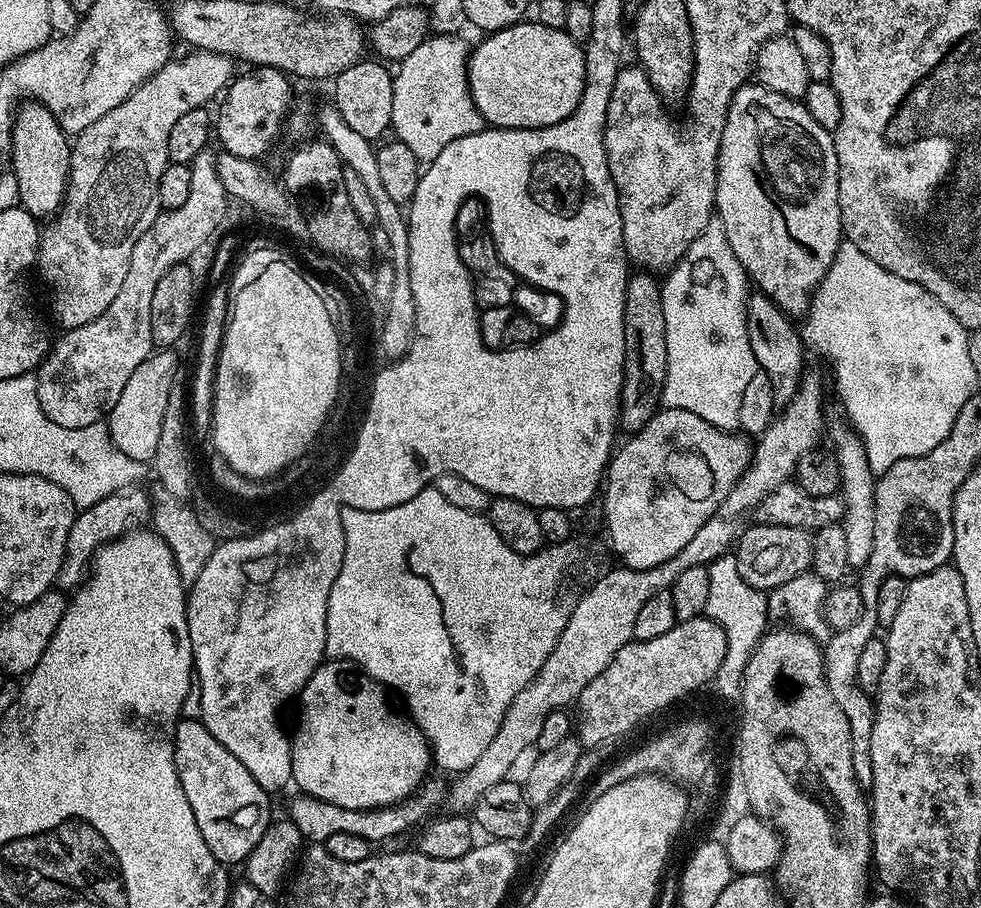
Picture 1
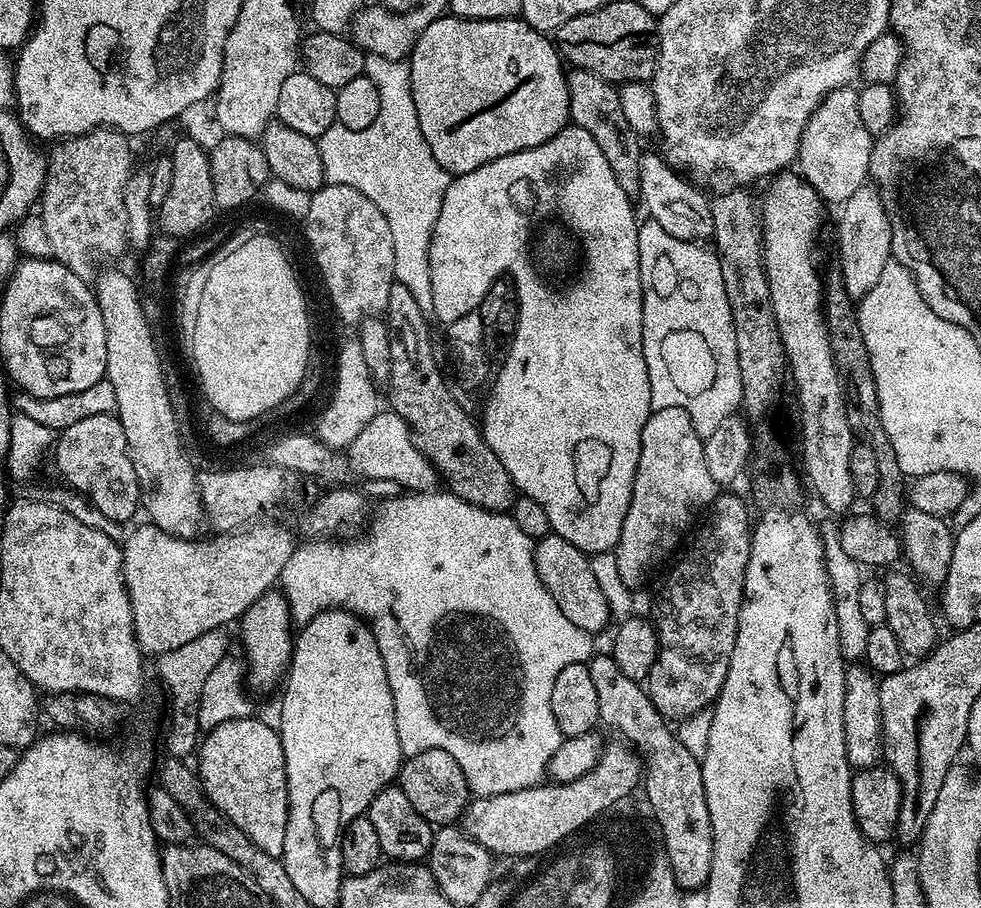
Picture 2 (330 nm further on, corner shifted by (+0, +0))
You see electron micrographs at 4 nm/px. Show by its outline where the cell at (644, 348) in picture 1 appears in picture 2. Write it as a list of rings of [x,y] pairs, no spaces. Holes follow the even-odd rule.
[[[572,68],[568,77],[568,118],[575,127],[586,130],[602,154],[606,154],[606,163],[610,165],[614,178],[618,178],[618,186],[626,190],[626,194],[635,197],[640,190],[640,157],[642,155],[641,137],[626,122],[626,114],[622,114],[622,102],[619,91],[608,81],[603,80],[585,68]]]

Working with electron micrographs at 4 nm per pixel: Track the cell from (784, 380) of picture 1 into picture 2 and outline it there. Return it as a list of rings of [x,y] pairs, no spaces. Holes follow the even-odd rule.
[[[645,151],[640,157],[640,190],[638,200],[644,203],[647,215],[666,234],[674,234],[674,238],[693,242],[707,241],[712,234],[712,206],[709,197],[704,197],[691,179],[683,180],[681,173],[669,165],[667,159],[659,151]]]

